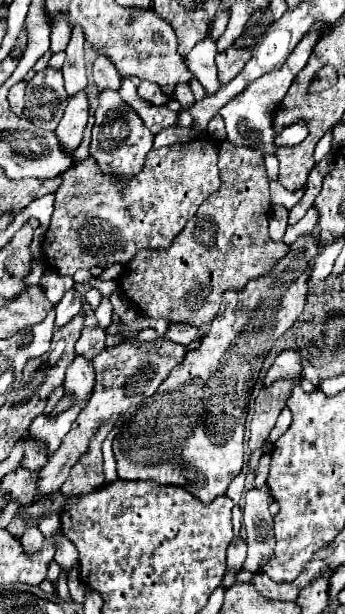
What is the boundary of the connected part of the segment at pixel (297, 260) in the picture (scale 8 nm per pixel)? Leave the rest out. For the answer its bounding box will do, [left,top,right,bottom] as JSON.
[113,234,319,504]

